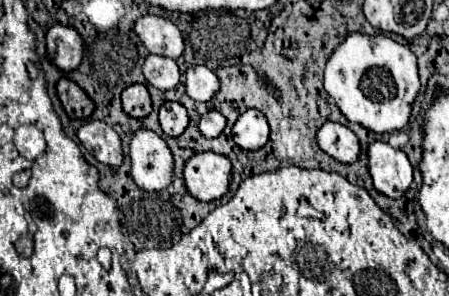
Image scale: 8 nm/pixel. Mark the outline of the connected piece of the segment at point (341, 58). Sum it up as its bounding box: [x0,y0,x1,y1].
[323,33,419,133]

